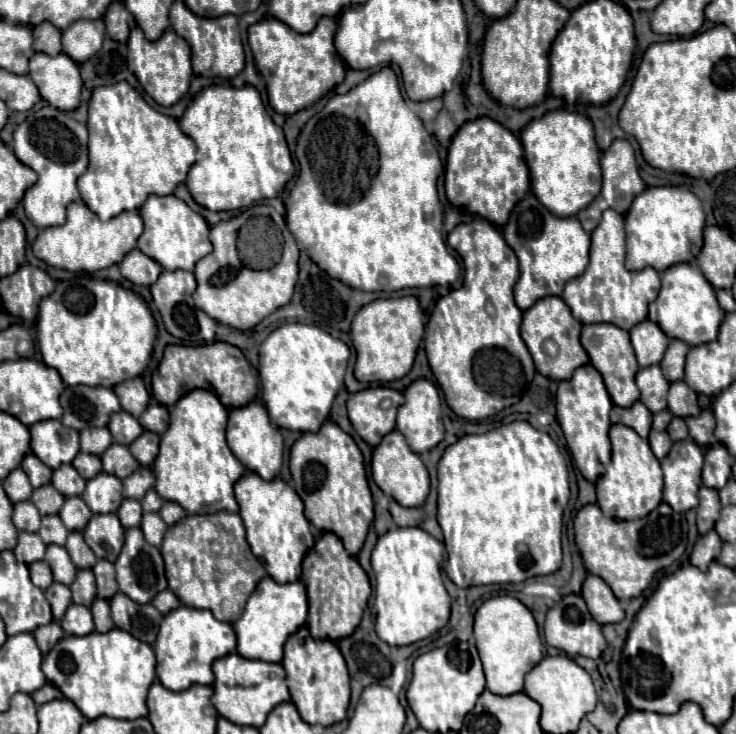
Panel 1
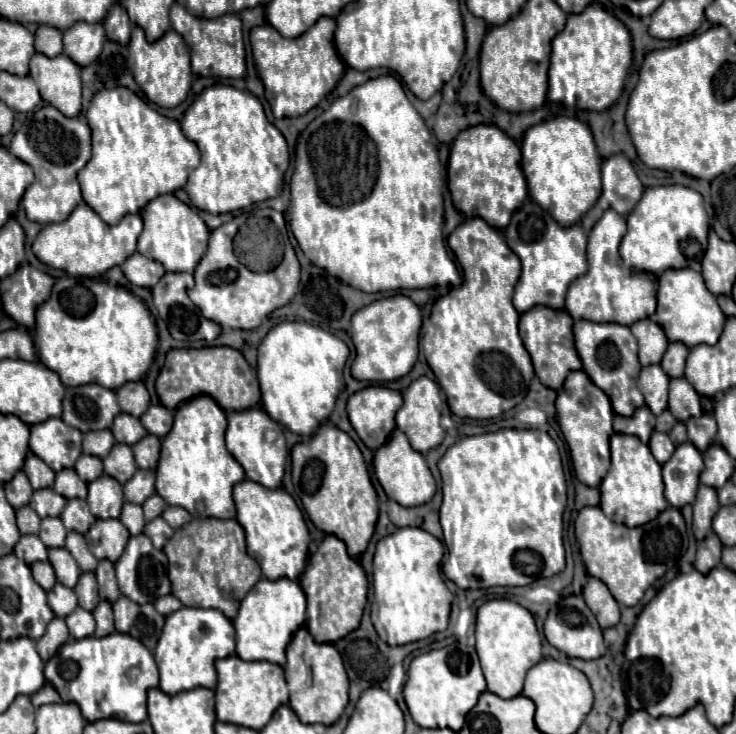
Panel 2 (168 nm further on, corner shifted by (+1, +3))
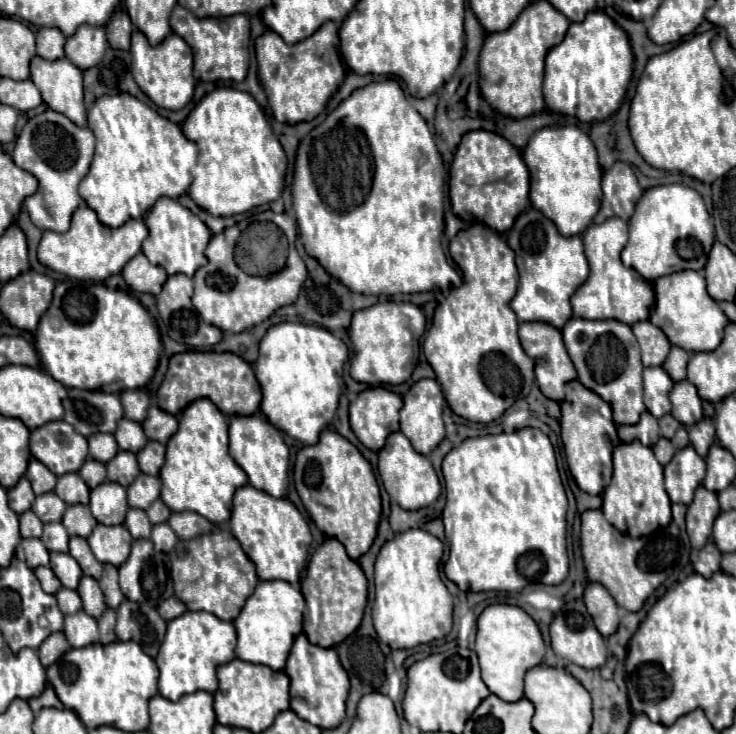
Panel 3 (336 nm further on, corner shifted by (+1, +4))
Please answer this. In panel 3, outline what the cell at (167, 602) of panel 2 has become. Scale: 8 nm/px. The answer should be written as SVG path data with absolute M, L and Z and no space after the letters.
M170 597L170 599L166 599L164 603L158 605L158 613L160 613L160 617L164 621L170 621L170 619L182 615L184 611L186 611L186 605L180 599L176 599L176 597Z

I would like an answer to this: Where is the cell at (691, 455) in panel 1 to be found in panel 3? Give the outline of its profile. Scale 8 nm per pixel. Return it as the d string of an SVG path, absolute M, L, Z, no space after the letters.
M688 445L672 457L672 461L664 467L666 491L672 503L688 505L696 487L702 483L706 473L706 463L700 455L696 455L694 447Z

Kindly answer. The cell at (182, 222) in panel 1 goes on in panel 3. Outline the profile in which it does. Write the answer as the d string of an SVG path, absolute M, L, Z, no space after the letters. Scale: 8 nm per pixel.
M160 197L154 207L146 213L144 223L148 227L148 239L144 241L142 253L148 257L150 263L156 263L168 271L168 275L184 273L192 277L198 267L206 263L204 249L210 241L208 227L186 207L182 207L176 199Z

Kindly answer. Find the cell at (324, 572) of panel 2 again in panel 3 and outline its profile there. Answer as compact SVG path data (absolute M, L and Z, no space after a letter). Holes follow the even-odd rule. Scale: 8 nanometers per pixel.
M328 539L314 551L301 586L306 603L303 633L310 643L320 647L334 647L360 627L367 604L367 578L360 565L346 555L346 549L338 539ZM306 583L310 583L310 587Z

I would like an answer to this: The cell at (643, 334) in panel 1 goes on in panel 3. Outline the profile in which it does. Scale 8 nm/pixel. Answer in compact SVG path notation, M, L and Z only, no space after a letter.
M640 321L632 325L632 331L638 339L640 351L642 351L642 363L644 367L652 365L662 365L668 351L670 351L670 341L668 337L650 321Z

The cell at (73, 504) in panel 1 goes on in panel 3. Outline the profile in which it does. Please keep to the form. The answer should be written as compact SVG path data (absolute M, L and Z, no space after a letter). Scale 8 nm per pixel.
M68 505L66 513L62 517L62 525L66 527L68 535L80 535L88 537L92 529L96 527L96 519L92 517L88 505Z

